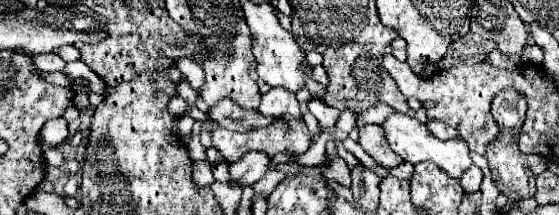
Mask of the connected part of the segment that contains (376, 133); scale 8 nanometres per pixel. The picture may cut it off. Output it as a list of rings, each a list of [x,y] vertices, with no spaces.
[[[367,124],[359,130],[359,144],[363,148],[367,148],[367,154],[375,160],[381,162],[381,166],[385,168],[393,168],[399,166],[403,160],[389,148],[389,142],[385,138],[385,130],[379,124]]]

